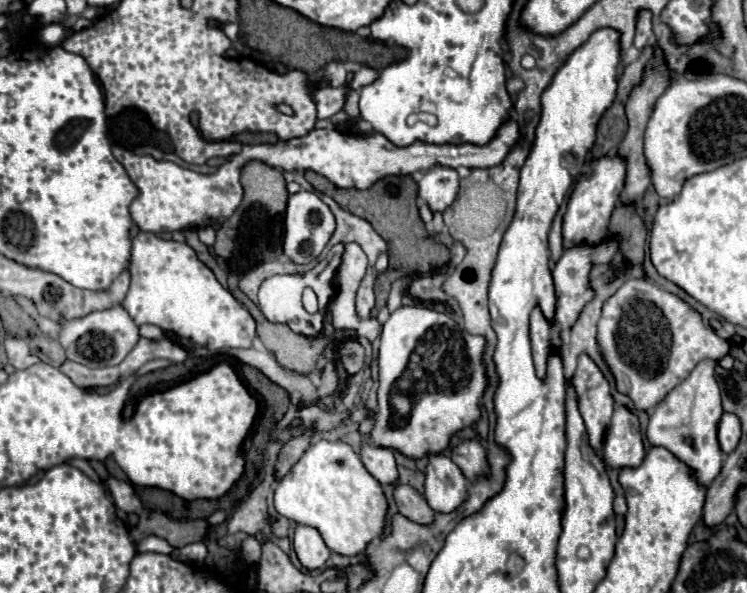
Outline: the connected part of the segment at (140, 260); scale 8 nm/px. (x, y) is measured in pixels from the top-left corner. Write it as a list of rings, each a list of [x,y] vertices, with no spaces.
[[[140,232],[132,240],[130,274],[132,284],[122,306],[136,324],[154,324],[164,332],[184,336],[208,350],[252,348],[256,320],[230,294],[230,290],[216,280],[214,272],[200,262],[188,244]]]

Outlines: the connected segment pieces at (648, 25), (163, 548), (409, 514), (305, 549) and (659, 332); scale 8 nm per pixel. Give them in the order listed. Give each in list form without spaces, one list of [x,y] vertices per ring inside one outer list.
[[[640,10],[638,12],[638,18],[636,18],[636,38],[634,38],[634,46],[638,50],[642,50],[652,36],[654,36],[654,30],[652,30],[652,12],[650,10]]]
[[[148,536],[148,538],[144,538],[144,540],[140,542],[138,550],[142,550],[142,552],[150,550],[150,552],[158,552],[158,554],[172,554],[172,552],[174,552],[174,548],[172,548],[166,540],[162,540],[162,538],[158,538],[158,536]]]
[[[396,484],[394,500],[398,504],[400,514],[406,516],[408,520],[422,524],[422,526],[430,526],[434,522],[434,510],[428,506],[428,502],[412,486]]]
[[[298,524],[294,530],[292,544],[294,544],[294,550],[298,554],[298,560],[302,562],[302,566],[306,570],[318,570],[330,558],[330,550],[324,544],[324,540],[316,528]]]
[[[626,278],[616,294],[606,300],[598,322],[598,344],[616,378],[618,392],[628,394],[638,410],[650,410],[662,402],[670,390],[690,376],[698,362],[706,358],[720,362],[730,352],[730,342],[704,324],[688,302],[648,278]]]

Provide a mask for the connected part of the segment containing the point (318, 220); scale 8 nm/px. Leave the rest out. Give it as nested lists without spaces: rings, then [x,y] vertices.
[[[300,190],[290,194],[286,208],[286,236],[284,236],[284,254],[288,254],[298,264],[308,264],[320,256],[330,236],[334,234],[334,216],[330,208],[312,192]]]

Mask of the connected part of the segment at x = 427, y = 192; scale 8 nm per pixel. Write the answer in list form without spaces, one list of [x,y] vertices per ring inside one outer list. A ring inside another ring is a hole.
[[[434,166],[418,182],[418,196],[426,200],[432,212],[444,212],[454,204],[458,184],[460,180],[454,168]]]

